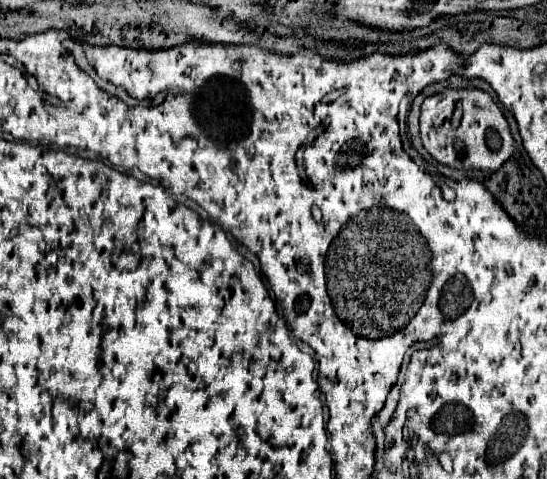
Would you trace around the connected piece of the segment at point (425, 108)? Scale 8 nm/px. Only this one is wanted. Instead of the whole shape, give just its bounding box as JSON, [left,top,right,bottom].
[420,89,514,171]

